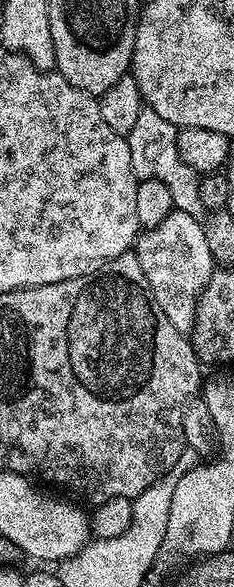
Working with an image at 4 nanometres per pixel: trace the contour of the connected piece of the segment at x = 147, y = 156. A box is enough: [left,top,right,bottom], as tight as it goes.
[127,106,203,215]

